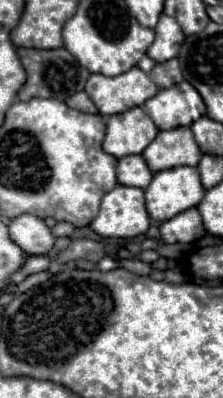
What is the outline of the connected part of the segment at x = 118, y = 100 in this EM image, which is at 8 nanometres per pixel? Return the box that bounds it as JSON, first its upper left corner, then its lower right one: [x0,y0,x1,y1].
[86,66,158,116]

